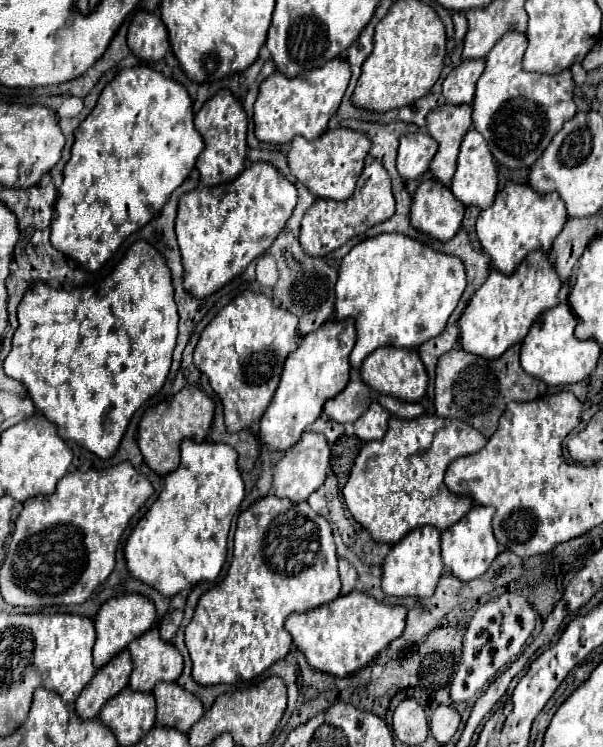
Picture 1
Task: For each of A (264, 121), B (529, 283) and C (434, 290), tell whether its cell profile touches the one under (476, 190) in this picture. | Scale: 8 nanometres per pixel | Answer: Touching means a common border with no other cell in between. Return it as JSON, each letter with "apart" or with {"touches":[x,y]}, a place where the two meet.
{"A":"apart","B":"apart","C":"apart"}

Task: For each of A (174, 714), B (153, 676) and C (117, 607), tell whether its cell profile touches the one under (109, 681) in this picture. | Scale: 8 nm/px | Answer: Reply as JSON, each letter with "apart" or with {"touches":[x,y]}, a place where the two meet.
{"A":"apart","B":{"touches":[132,666]},"C":{"touches":[111,658]}}

